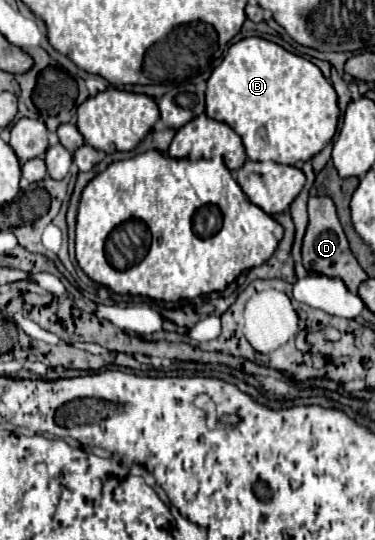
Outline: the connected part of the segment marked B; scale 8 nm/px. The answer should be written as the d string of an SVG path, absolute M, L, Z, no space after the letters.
M247 37L229 47L225 59L207 81L205 113L211 119L223 121L235 129L235 133L243 139L245 153L251 161L273 159L287 165L301 165L317 155L325 143L333 139L339 121L337 93L319 67L261 37Z

